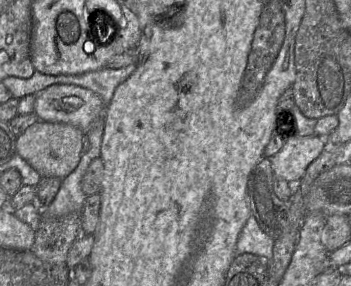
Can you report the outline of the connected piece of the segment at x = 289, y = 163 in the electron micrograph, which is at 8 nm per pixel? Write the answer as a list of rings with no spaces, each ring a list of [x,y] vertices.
[[[292,126],[284,133],[283,146],[270,158],[273,173],[295,185],[305,175],[307,167],[324,150],[326,137],[311,135],[298,137],[292,133]]]

